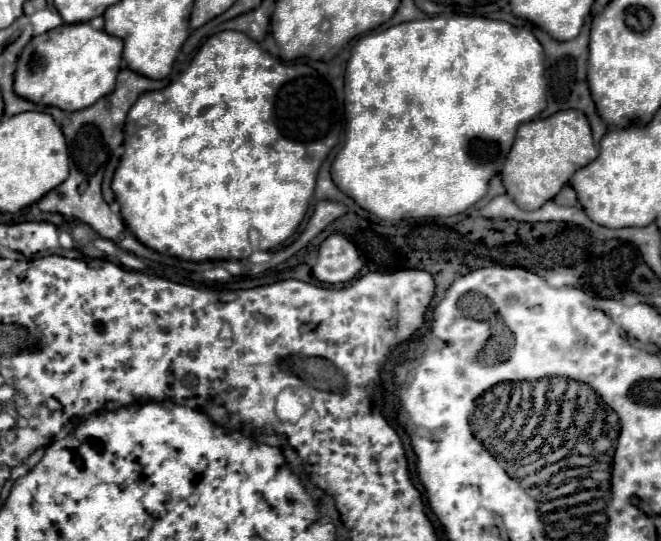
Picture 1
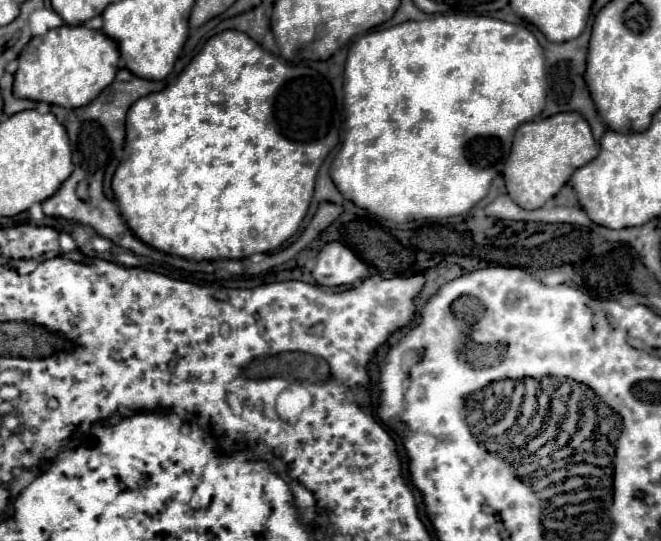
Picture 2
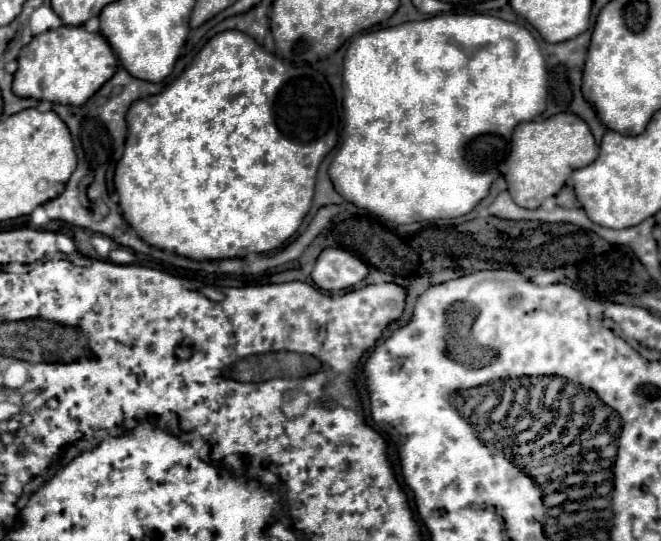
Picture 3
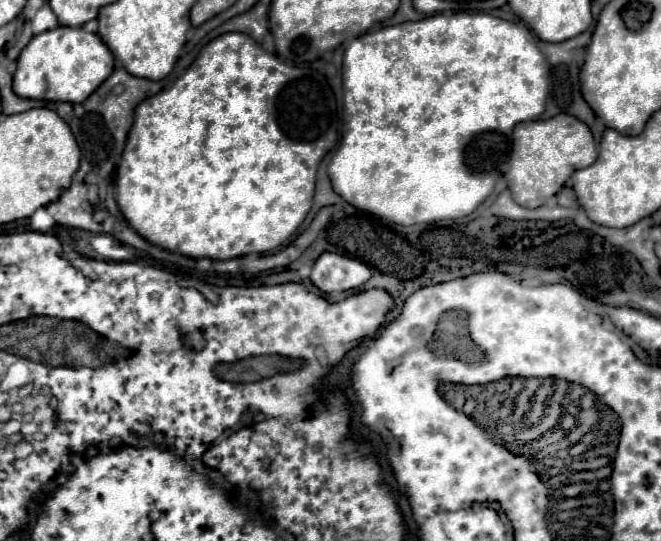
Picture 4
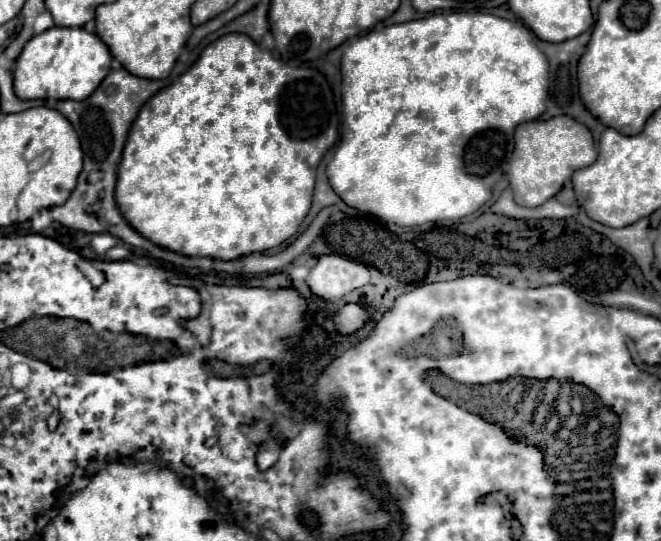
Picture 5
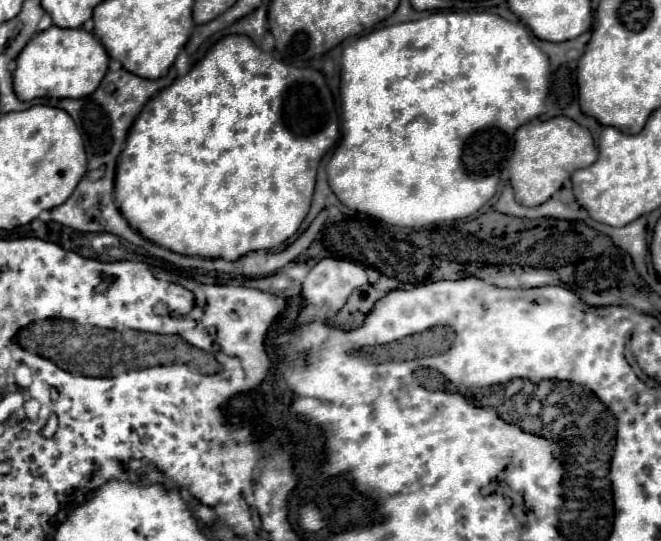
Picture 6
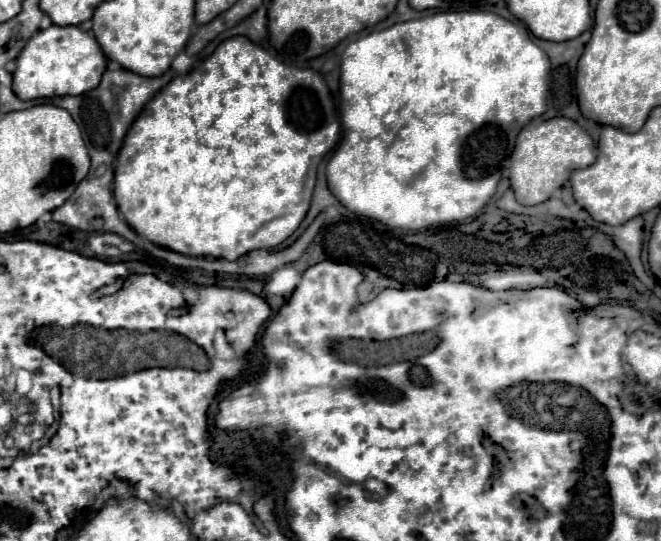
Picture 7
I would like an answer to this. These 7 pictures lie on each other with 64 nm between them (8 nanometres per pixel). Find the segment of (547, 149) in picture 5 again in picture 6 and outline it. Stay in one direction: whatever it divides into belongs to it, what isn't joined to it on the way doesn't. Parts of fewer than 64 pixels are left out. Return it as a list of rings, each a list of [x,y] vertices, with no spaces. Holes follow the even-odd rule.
[[[556,116],[546,122],[528,122],[514,134],[516,146],[510,158],[510,184],[516,202],[522,206],[540,206],[572,176],[574,170],[586,168],[596,162],[598,150],[592,134],[566,116]]]

